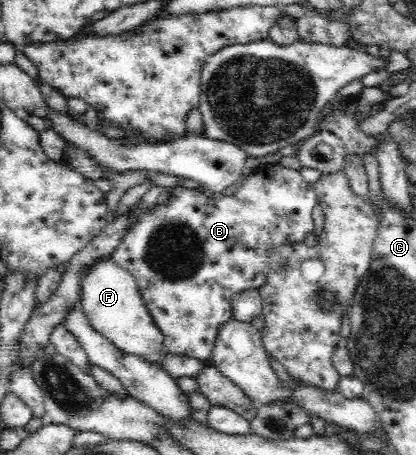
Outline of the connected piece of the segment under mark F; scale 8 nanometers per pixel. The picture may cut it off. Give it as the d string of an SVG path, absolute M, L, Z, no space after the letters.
M110 253L96 257L81 272L80 302L92 327L123 353L131 353L154 364L162 351L162 333L154 326L132 275L120 267Z

